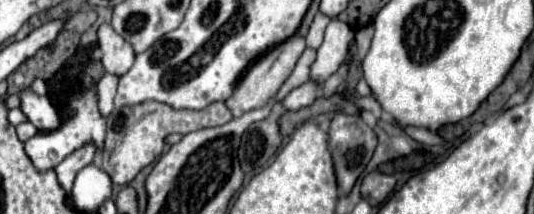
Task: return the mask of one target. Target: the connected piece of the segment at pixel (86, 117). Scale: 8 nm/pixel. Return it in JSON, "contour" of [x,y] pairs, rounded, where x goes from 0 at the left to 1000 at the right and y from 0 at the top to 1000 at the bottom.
{"contour":[[[172,393],[169,411],[157,411],[146,458],[135,458],[131,467],[131,514],[135,514],[135,542],[116,561],[116,579],[105,607],[71,617],[56,654],[49,654],[45,701],[49,701],[52,738],[56,738],[56,757],[67,776],[67,794],[86,804],[86,794],[105,785],[127,720],[135,720],[139,701],[146,701],[146,692],[154,692],[161,673],[180,682],[180,738],[187,738],[191,682],[195,682],[195,636],[199,636],[199,551],[184,514],[180,393]]]}

